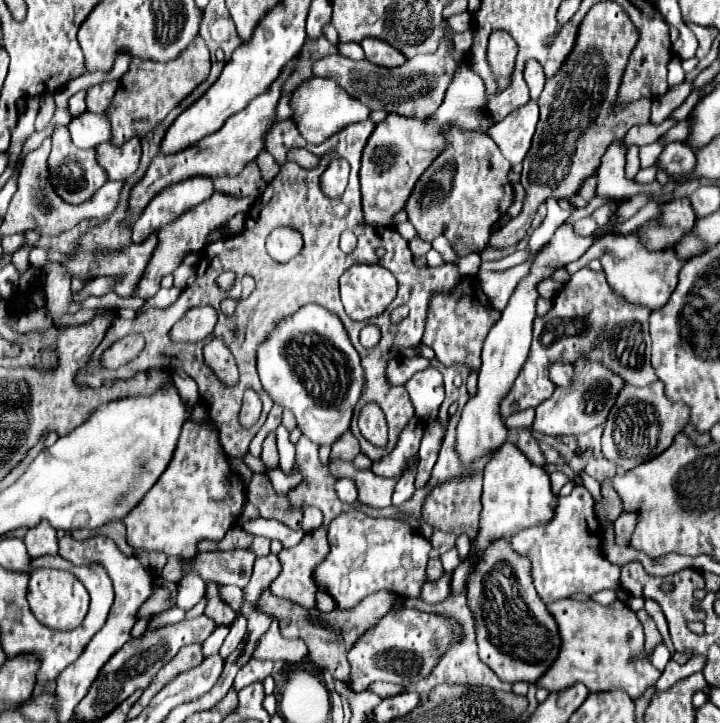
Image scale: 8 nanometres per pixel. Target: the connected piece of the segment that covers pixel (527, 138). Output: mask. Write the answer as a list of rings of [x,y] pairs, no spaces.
[[[530,100],[523,107],[512,111],[504,120],[496,123],[488,134],[500,148],[508,162],[520,164],[524,160],[524,154],[530,148],[532,134],[539,120],[539,106],[537,101]]]

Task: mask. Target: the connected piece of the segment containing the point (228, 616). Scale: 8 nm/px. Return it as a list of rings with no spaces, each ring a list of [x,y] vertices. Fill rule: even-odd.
[[[210,582],[210,584],[206,586],[208,604],[206,604],[204,614],[208,614],[210,618],[214,618],[218,626],[226,626],[226,624],[230,624],[230,622],[234,620],[234,610],[232,610],[224,600],[220,600],[218,590],[220,590],[220,584]]]

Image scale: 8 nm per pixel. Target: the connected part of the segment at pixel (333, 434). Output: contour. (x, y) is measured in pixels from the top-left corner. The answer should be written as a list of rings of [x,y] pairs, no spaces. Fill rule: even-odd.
[[[316,304],[300,308],[300,312],[284,318],[284,322],[280,322],[276,330],[272,330],[268,342],[264,342],[264,346],[260,346],[258,350],[258,374],[264,390],[274,400],[274,404],[290,410],[296,416],[302,434],[318,446],[332,446],[346,430],[350,430],[354,406],[358,404],[366,384],[360,354],[352,346],[340,318]]]

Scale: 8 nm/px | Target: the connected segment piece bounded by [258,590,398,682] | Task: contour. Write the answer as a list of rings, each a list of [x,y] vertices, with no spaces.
[[[380,590],[370,594],[364,602],[360,602],[360,606],[352,608],[352,610],[332,610],[328,614],[318,612],[316,608],[300,608],[288,600],[276,598],[270,592],[264,592],[260,598],[260,610],[276,616],[280,620],[280,628],[282,634],[286,638],[302,638],[308,646],[310,652],[310,660],[318,666],[324,668],[328,672],[332,672],[334,678],[338,678],[340,682],[344,682],[344,678],[348,678],[348,660],[346,660],[346,652],[350,650],[352,642],[356,642],[356,638],[360,638],[360,634],[364,630],[368,630],[368,626],[372,626],[372,622],[378,622],[386,612],[390,612],[390,608],[396,604],[398,594],[392,590]]]

